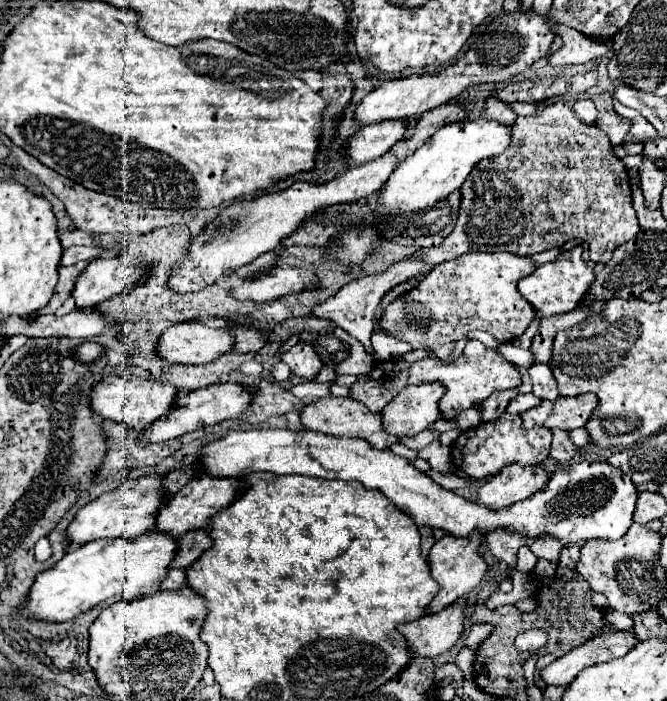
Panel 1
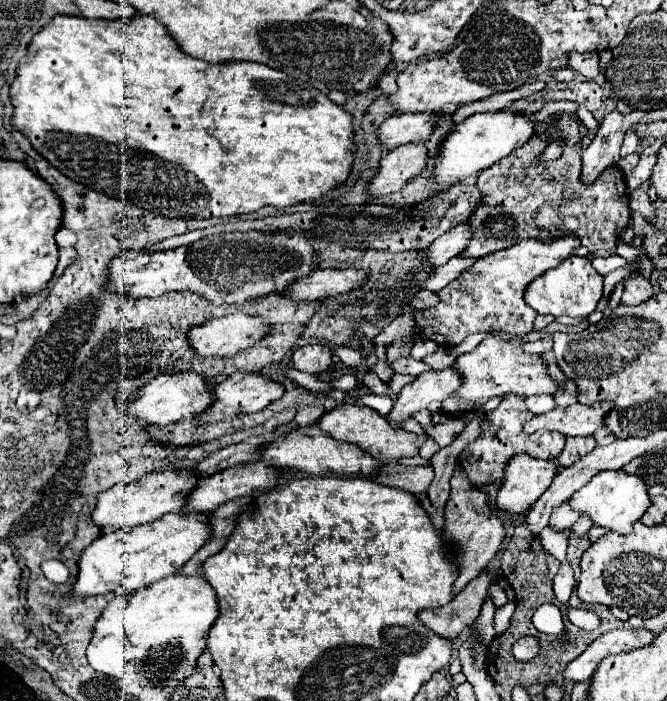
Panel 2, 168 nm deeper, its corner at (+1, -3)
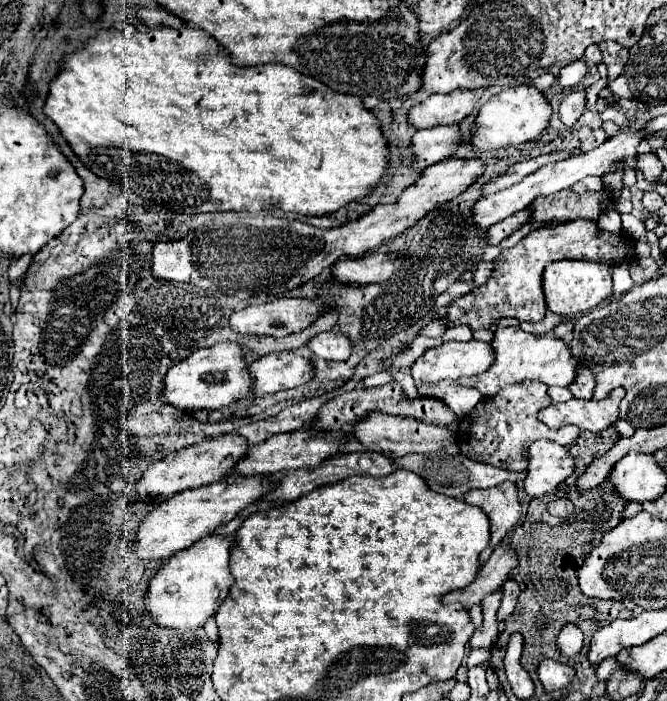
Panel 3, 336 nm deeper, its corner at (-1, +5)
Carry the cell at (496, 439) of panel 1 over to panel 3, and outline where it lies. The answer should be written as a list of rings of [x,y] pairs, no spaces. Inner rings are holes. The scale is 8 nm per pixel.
[[[521,381],[515,385],[503,387],[495,397],[483,397],[459,423],[463,427],[463,441],[475,441],[477,447],[469,455],[475,461],[495,465],[499,469],[509,469],[509,471],[525,471],[527,459],[525,451],[527,445],[531,445],[537,439],[549,439],[557,441],[563,447],[571,447],[573,441],[579,437],[579,429],[575,425],[567,425],[561,429],[549,429],[545,423],[537,419],[539,409],[547,407],[551,399],[547,397],[547,387],[539,381]]]

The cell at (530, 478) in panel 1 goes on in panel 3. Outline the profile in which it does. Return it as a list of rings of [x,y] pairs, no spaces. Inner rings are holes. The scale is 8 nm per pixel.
[[[539,439],[529,447],[529,465],[525,471],[523,489],[527,497],[543,497],[557,489],[575,469],[575,461],[559,443]]]

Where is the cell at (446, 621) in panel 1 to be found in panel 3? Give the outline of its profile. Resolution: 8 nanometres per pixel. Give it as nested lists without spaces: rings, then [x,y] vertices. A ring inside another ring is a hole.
[[[501,541],[493,549],[489,561],[479,569],[477,577],[461,591],[451,591],[451,593],[443,595],[441,601],[445,605],[461,603],[465,609],[471,609],[475,603],[481,603],[485,595],[497,591],[509,579],[509,571],[515,565],[517,565],[517,559],[515,559],[511,545],[507,541]]]

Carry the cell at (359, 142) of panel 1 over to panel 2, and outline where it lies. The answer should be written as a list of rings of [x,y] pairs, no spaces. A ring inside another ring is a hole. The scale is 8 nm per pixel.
[[[399,113],[383,121],[379,127],[379,141],[387,149],[405,143],[419,143],[431,135],[437,125],[437,113]]]

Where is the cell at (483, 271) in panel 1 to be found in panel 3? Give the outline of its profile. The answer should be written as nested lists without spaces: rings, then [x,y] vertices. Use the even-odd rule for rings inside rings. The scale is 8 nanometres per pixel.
[[[575,219],[571,223],[547,225],[531,231],[515,247],[509,247],[493,259],[495,269],[491,271],[485,285],[475,287],[467,295],[451,301],[447,307],[447,325],[467,325],[471,331],[489,329],[499,319],[517,321],[541,321],[545,317],[545,299],[541,291],[541,275],[547,263],[561,259],[583,259],[599,263],[619,263],[635,257],[635,247],[623,233],[601,231],[593,221]]]

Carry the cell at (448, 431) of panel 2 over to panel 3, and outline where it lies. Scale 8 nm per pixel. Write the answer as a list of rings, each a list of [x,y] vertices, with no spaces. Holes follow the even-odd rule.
[[[512,482],[499,483],[497,487],[485,489],[471,489],[465,493],[463,501],[467,505],[477,505],[485,511],[491,523],[491,541],[489,547],[479,555],[479,565],[483,565],[491,551],[499,545],[499,541],[513,529],[521,515],[521,505],[517,501],[517,491]]]

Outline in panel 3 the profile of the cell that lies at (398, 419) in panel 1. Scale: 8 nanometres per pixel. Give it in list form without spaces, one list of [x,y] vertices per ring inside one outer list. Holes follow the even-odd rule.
[[[449,341],[439,347],[427,349],[413,365],[411,375],[415,385],[457,381],[459,377],[471,377],[487,371],[491,365],[491,345],[481,341]]]

